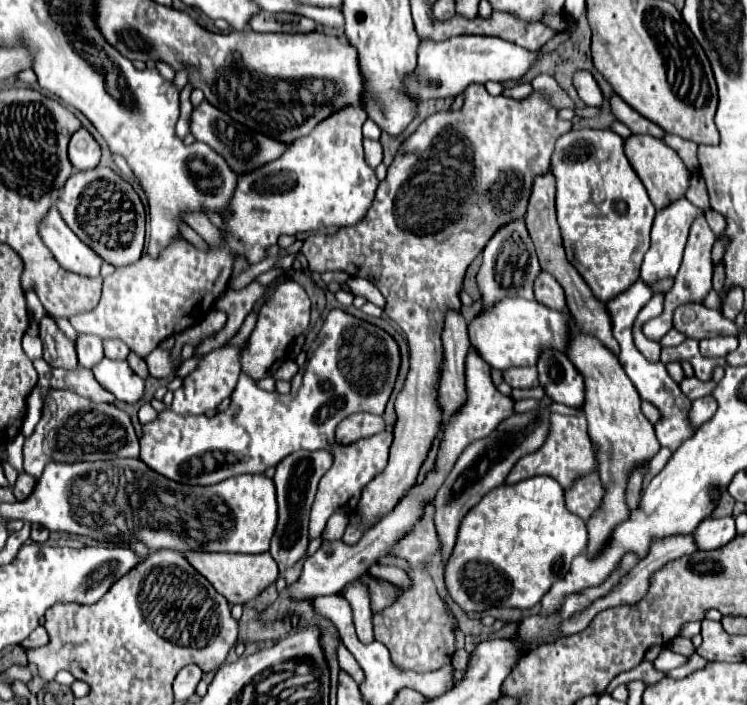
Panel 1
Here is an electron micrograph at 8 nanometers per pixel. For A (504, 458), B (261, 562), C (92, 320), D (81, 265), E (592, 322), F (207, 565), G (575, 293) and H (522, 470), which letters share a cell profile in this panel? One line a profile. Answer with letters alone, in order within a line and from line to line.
A
B F
C
D
E G
H

